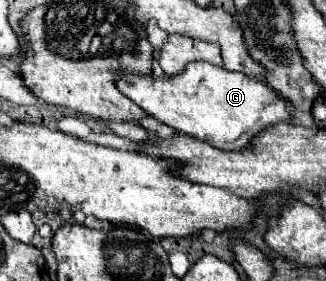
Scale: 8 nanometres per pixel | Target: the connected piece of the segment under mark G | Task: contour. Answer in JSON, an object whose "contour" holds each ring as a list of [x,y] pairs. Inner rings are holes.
{"contour":[[[202,61],[188,63],[184,73],[176,77],[164,75],[162,79],[156,79],[154,75],[122,75],[122,79],[118,79],[118,89],[154,119],[226,151],[242,151],[268,127],[280,121],[294,121],[288,99],[280,97],[264,81]]]}

